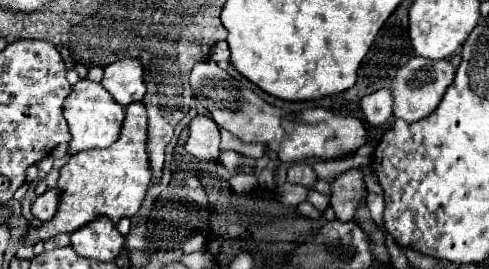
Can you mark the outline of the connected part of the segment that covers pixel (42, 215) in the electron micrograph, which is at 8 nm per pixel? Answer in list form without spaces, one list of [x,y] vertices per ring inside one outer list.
[[[49,189],[35,199],[35,203],[31,205],[31,211],[37,219],[49,221],[51,217],[55,217],[59,209],[59,201],[61,201],[61,189]]]

